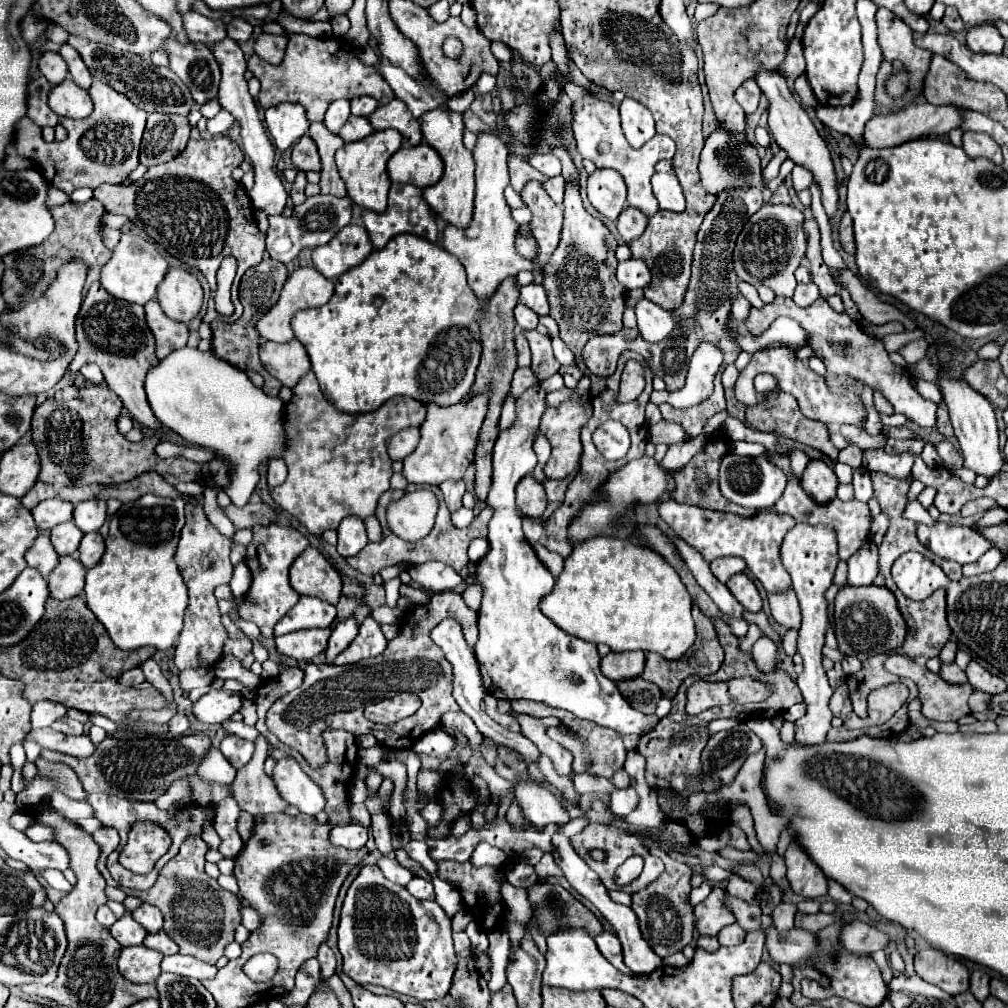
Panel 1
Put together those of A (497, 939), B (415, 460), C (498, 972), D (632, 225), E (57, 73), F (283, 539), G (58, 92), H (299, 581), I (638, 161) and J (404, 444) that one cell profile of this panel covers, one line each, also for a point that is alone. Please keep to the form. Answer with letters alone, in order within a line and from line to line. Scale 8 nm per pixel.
A C
B
D
E
F
G
H
I
J

